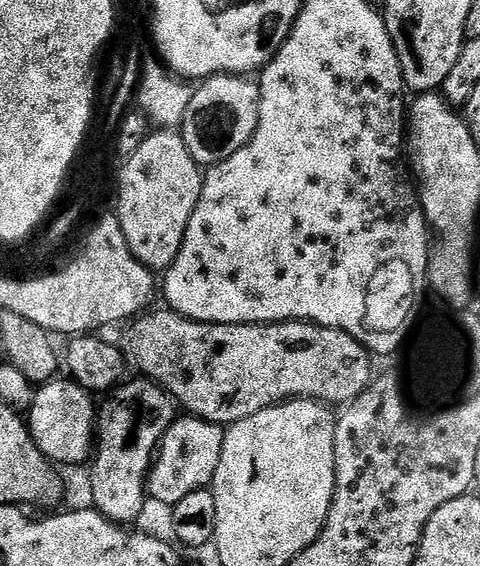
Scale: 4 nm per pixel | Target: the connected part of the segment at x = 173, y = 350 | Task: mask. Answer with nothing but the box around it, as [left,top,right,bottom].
[127,308,374,424]

